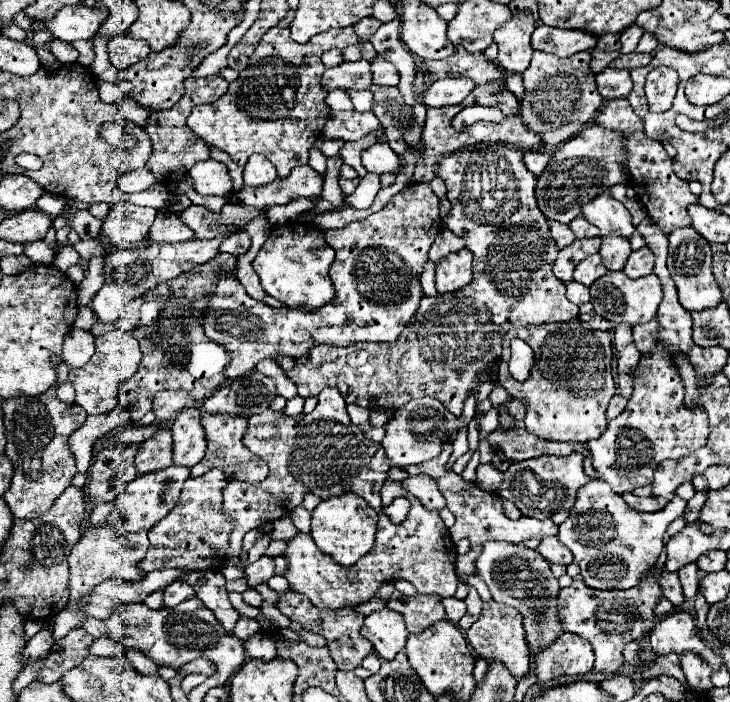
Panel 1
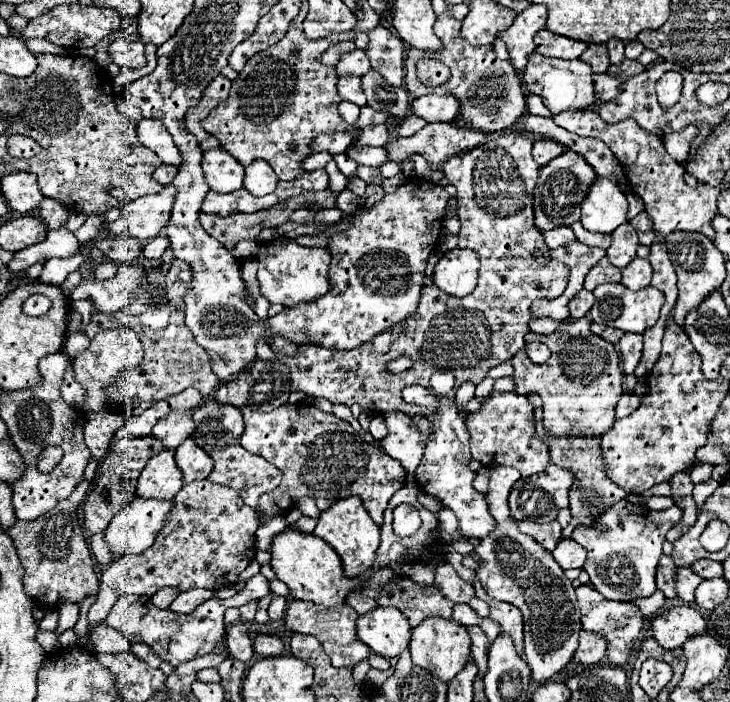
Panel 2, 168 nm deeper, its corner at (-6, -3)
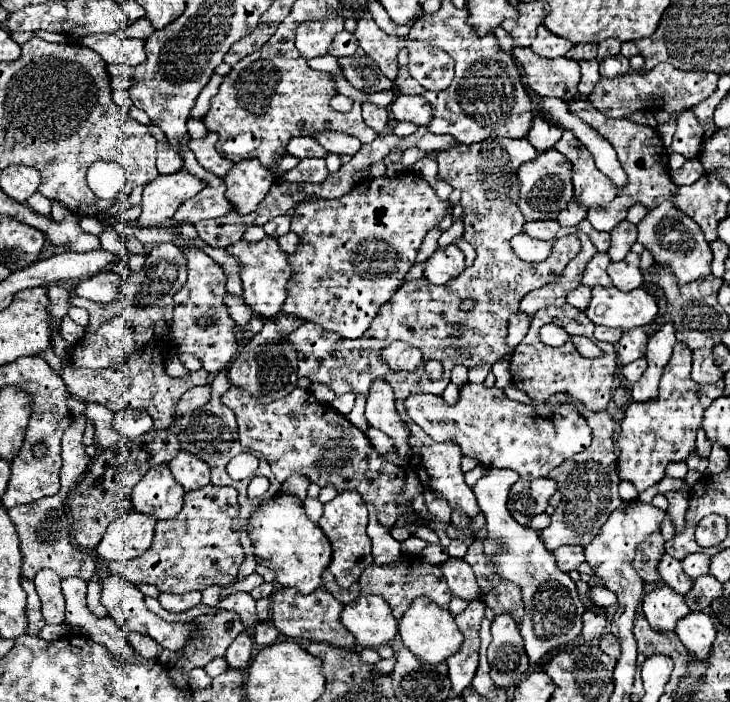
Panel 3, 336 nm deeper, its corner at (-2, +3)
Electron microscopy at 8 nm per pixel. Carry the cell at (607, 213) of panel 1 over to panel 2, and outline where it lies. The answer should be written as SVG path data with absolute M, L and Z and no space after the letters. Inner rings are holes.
M595 177L591 191L581 205L581 225L587 231L613 233L621 223L627 223L627 199L617 183Z

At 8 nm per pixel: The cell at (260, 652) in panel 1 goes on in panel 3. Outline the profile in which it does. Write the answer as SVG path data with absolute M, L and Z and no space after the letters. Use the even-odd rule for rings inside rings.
M259 623L259 625L255 627L255 633L253 633L255 643L261 645L261 647L267 647L267 645L275 643L277 637L279 637L279 631L277 631L271 623Z

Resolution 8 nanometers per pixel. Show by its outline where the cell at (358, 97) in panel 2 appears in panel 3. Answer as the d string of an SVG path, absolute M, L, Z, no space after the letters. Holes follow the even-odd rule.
M333 55L313 57L313 59L309 59L309 67L317 69L317 71L327 71L331 75L343 75L343 69L339 65L339 57L333 57Z

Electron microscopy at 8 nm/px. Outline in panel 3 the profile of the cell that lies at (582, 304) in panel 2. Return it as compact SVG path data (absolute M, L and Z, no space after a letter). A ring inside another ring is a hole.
M579 285L577 289L573 289L567 295L567 303L581 309L581 311L589 305L589 299L591 299L591 287L587 287L587 285Z

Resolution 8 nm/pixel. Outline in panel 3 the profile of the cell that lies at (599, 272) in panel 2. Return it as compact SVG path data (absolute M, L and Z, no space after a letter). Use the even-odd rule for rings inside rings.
M597 253L589 261L589 265L587 265L585 273L583 273L583 285L589 285L589 287L595 287L595 285L611 287L613 283L611 283L611 279L607 275L607 265L609 263L611 263L611 259L609 259L607 253Z

